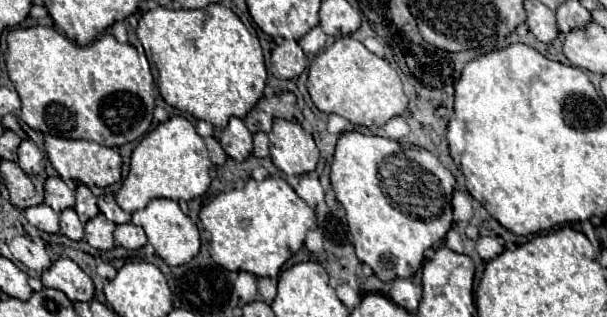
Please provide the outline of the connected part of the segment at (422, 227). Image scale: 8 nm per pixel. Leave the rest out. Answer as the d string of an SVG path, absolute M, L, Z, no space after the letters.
M346 132L336 144L330 180L338 202L346 210L356 256L360 258L360 262L368 264L374 270L374 276L378 276L382 282L390 282L394 278L412 278L424 262L424 252L442 242L446 238L446 232L454 224L452 192L456 178L442 166L442 162L434 154L424 148L402 146L396 140L382 136Z

